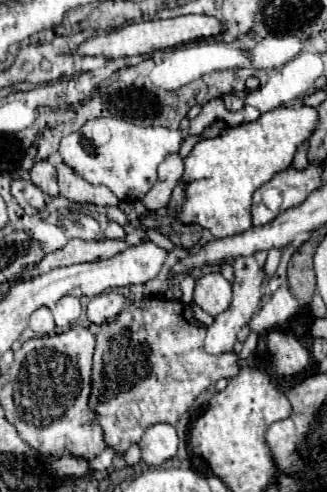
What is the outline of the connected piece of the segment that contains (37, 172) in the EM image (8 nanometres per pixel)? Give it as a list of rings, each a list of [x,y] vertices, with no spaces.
[[[47,159],[37,161],[37,163],[33,165],[33,169],[29,171],[29,175],[31,175],[31,181],[33,181],[43,193],[47,193],[47,195],[51,195],[51,197],[59,195],[57,171],[55,171],[55,167],[53,167]]]

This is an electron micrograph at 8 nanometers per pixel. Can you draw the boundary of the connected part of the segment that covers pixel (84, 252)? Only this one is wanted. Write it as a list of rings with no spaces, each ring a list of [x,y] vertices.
[[[143,229],[127,231],[123,239],[105,239],[105,241],[81,241],[81,239],[71,239],[63,249],[57,249],[43,257],[43,261],[33,267],[25,279],[37,277],[41,273],[47,273],[49,269],[63,267],[63,265],[75,265],[75,263],[87,263],[87,261],[101,261],[109,259],[117,253],[123,253],[129,249],[129,245],[137,245],[137,241],[149,241],[147,233]]]

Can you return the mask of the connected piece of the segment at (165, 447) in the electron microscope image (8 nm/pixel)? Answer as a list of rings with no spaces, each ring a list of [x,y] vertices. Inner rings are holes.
[[[157,423],[145,431],[139,445],[143,451],[143,461],[147,465],[161,465],[163,461],[177,455],[179,437],[173,425]]]

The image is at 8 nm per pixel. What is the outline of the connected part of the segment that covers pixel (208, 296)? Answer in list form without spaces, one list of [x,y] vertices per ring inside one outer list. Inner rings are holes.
[[[211,271],[211,273],[205,273],[203,277],[199,277],[199,281],[195,285],[193,301],[205,313],[209,313],[211,317],[217,317],[225,309],[229,309],[231,299],[233,299],[231,283],[219,271]]]

